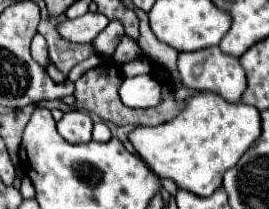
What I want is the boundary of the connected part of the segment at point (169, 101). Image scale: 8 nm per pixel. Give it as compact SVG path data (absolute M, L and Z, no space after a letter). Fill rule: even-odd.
M99 65L91 71L87 71L75 82L74 96L77 97L77 103L73 109L85 109L97 117L101 117L103 121L111 121L115 125L161 125L165 121L171 121L179 115L179 111L183 109L183 101L173 101L173 91L171 85L167 83L167 91L163 91L163 105L151 107L151 109L129 109L127 105L123 105L123 101L119 99L119 83L123 83L123 71L117 69L117 65Z

